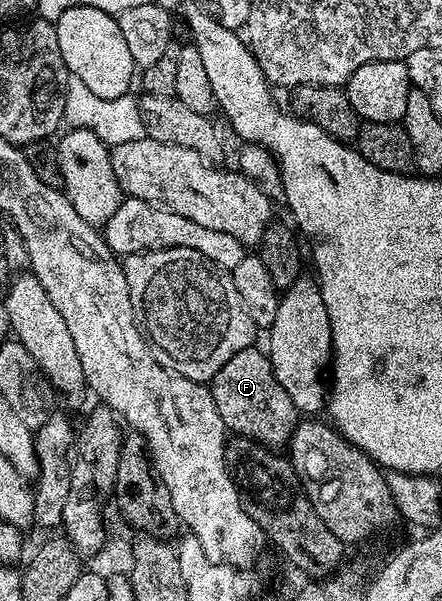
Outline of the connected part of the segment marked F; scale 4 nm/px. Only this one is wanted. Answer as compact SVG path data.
M253 346L234 354L234 358L230 358L230 362L226 362L226 366L222 366L218 374L214 374L210 382L210 391L214 398L214 406L218 406L218 414L222 414L222 422L229 433L245 432L250 439L256 440L252 442L257 445L269 450L280 450L287 445L289 438L294 434L298 423L298 411L290 396L286 394L286 390L279 385L268 352L264 350L259 352L258 348Z

